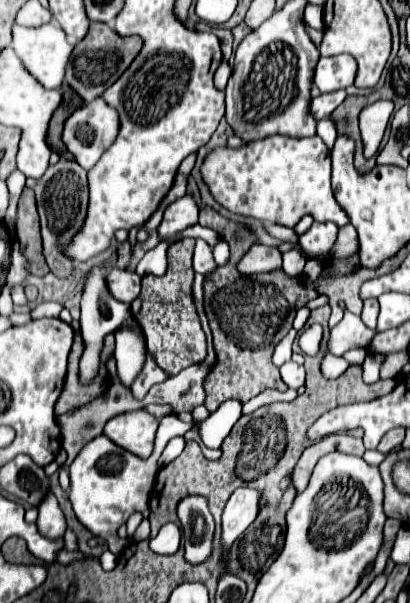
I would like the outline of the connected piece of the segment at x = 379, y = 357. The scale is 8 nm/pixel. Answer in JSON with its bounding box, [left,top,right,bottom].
[363,351,385,383]

